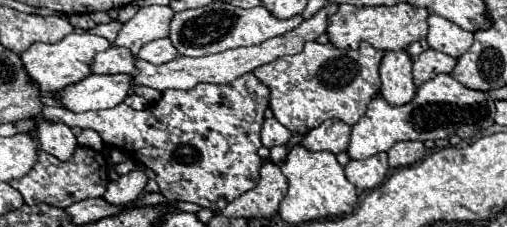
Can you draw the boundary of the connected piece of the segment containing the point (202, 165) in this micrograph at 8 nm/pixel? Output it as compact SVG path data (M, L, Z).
M249 72L231 84L197 84L191 90L165 90L155 106L133 110L127 104L117 104L109 110L71 112L67 108L43 108L43 116L51 122L65 122L67 126L93 128L103 138L105 146L123 148L131 158L145 164L157 174L161 194L169 200L185 200L197 206L223 210L231 200L251 190L259 182L259 168L263 158L257 154L261 148L261 126L265 122L265 110L269 108L269 88Z

